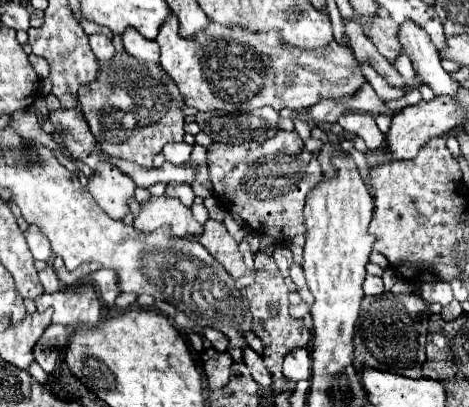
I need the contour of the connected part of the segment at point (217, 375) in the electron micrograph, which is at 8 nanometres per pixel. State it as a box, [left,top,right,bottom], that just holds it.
[202,349,232,389]

